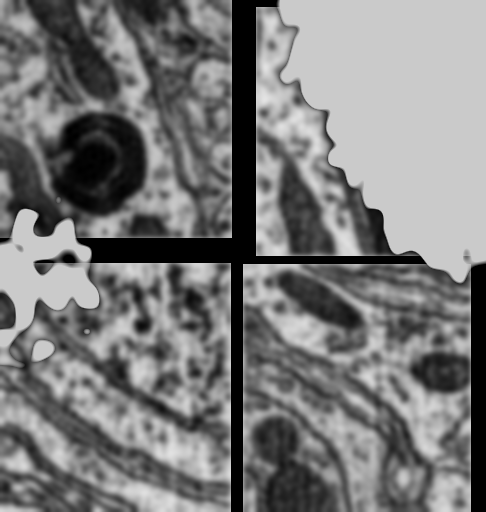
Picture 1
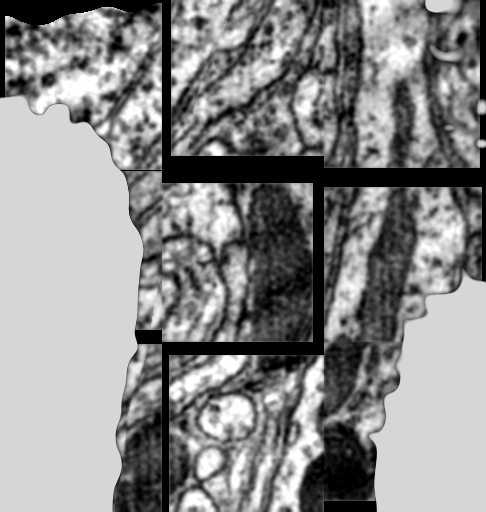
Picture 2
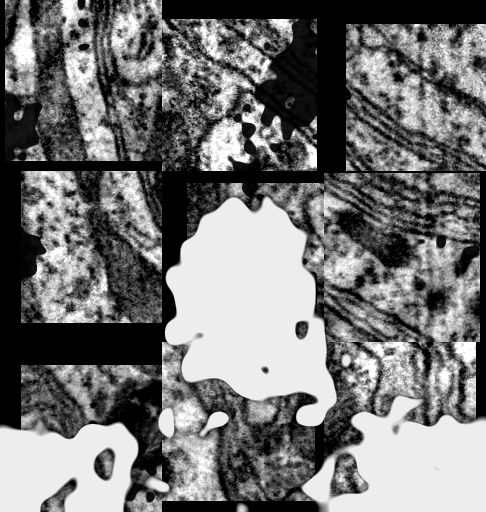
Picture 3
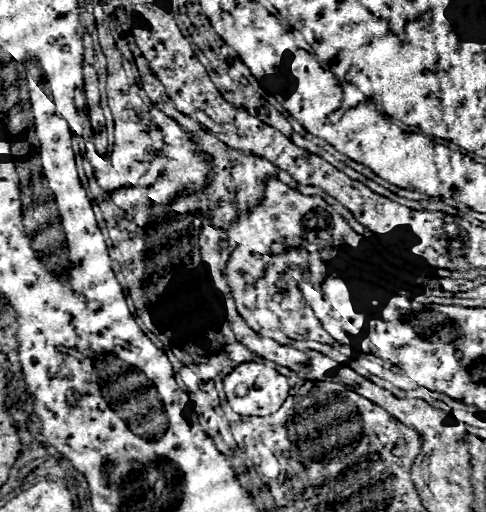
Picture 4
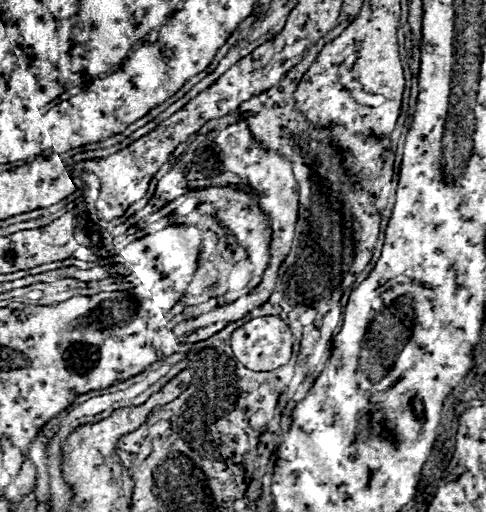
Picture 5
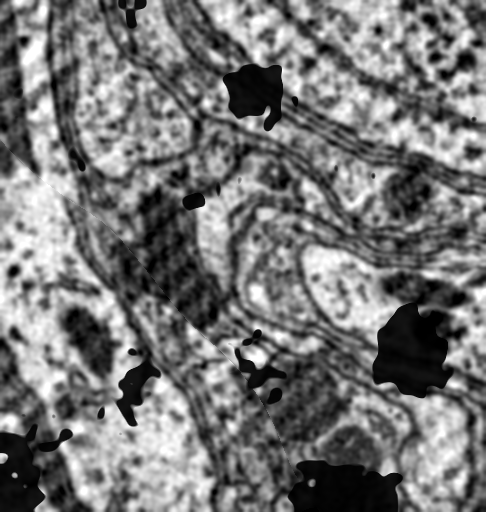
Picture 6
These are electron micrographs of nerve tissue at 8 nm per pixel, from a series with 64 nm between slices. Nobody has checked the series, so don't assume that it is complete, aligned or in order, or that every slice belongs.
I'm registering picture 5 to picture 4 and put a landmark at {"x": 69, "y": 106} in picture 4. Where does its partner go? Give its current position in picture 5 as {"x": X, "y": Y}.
{"x": 439, "y": 11}

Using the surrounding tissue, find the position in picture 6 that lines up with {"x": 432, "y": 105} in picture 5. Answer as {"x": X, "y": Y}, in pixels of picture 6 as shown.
{"x": 47, "y": 141}

